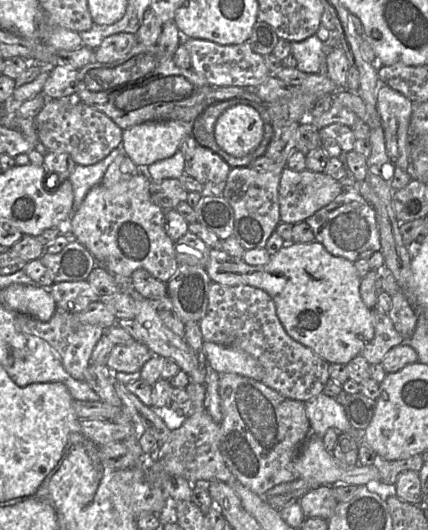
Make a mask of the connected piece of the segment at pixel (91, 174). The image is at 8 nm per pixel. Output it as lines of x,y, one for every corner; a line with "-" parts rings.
116,148
108,156
95,164
87,166
76,164
69,176
74,195
73,212
80,207
88,191
102,182
107,167
120,153
123,153
121,148

